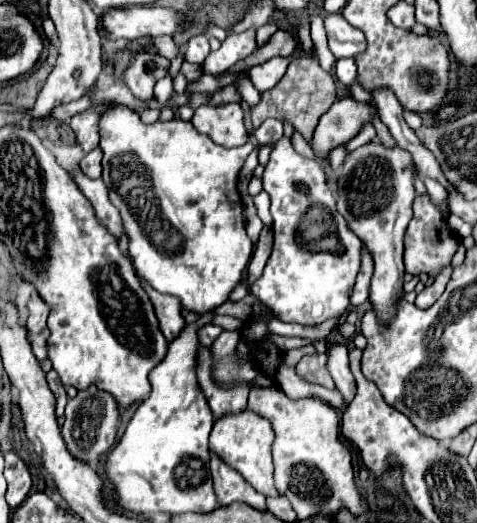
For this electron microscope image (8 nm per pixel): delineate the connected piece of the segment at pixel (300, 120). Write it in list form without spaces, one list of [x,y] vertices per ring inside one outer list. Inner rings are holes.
[[[309,54],[297,56],[291,60],[287,74],[281,78],[281,82],[273,90],[263,92],[261,102],[251,108],[253,128],[259,128],[261,122],[267,118],[289,120],[293,124],[293,128],[303,134],[305,140],[311,140],[319,118],[329,110],[329,106],[333,102],[335,102],[335,80],[333,80],[333,76],[329,72],[325,72],[313,56],[309,56]]]

